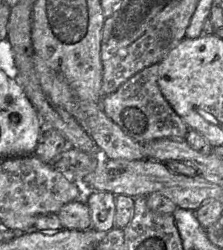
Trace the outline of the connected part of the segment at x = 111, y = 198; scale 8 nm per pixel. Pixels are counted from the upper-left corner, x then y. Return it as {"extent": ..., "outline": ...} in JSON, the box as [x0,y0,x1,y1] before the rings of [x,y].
{"extent":[84,191,115,232],"outline":[[[89,191],[84,195],[89,207],[91,228],[98,232],[109,232],[115,227],[115,195],[107,191]]]}

